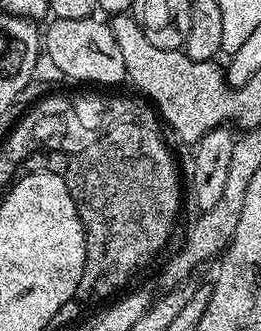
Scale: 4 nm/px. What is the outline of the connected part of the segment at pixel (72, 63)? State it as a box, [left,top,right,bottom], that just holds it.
[43,16,126,84]

